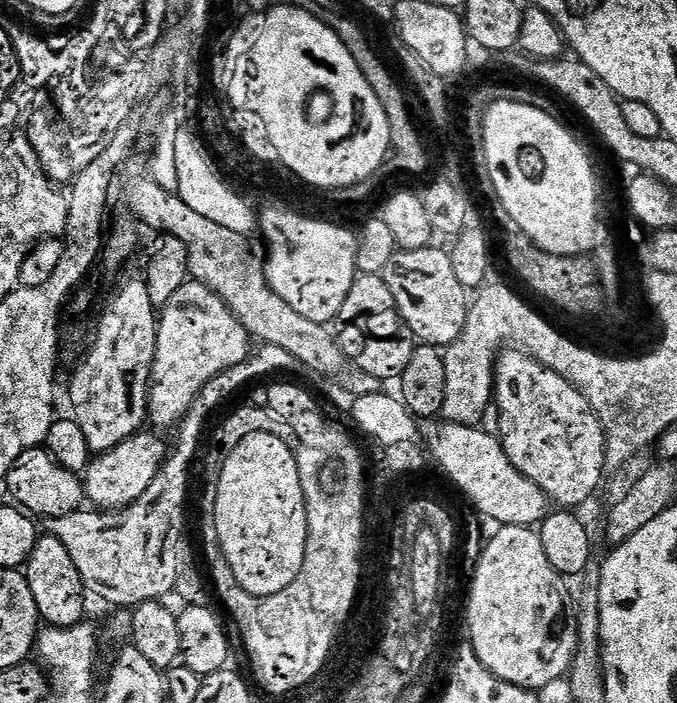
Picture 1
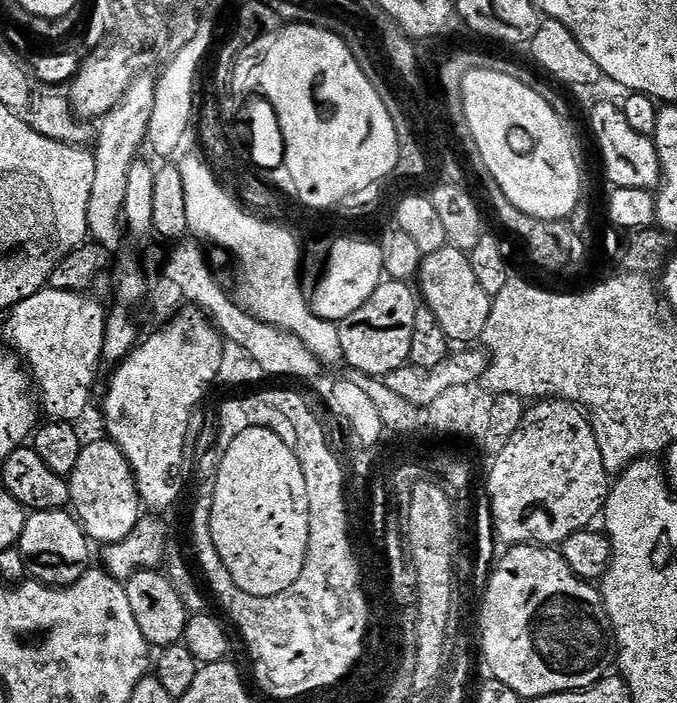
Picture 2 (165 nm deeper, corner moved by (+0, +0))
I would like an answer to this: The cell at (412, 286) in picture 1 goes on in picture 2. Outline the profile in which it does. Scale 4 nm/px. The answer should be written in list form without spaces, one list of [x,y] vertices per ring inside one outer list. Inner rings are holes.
[[[447,246],[436,253],[425,255],[420,263],[419,280],[419,295],[426,307],[433,312],[437,326],[449,341],[476,342],[481,339],[488,314],[491,312],[492,298],[478,282],[471,259],[463,251]]]

